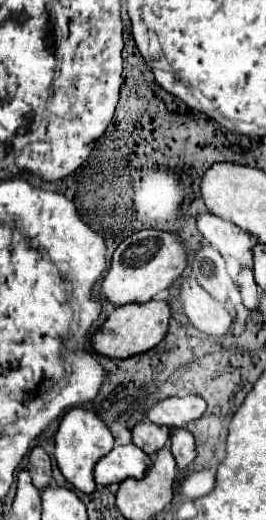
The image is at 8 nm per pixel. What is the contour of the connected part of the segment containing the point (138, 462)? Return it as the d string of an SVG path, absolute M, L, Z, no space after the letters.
M135 444L115 446L109 454L105 454L95 466L95 480L101 486L119 484L127 478L143 478L145 472L151 468L153 460Z

